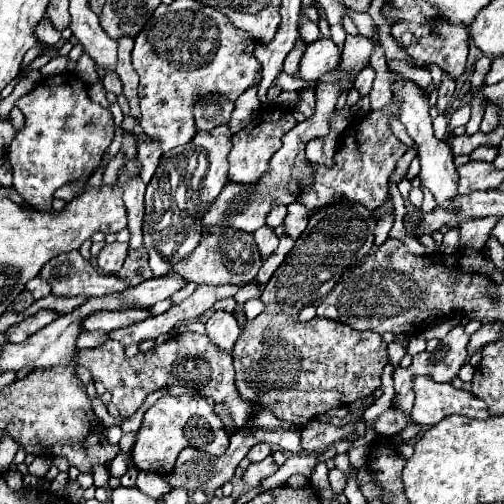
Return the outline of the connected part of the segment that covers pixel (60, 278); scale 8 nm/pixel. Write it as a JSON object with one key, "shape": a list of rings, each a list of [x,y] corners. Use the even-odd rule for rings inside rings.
{"shape":[[[70,251],[54,257],[44,265],[40,277],[52,285],[56,297],[98,297],[116,293],[128,287],[126,281],[118,281],[116,275],[102,275],[92,267],[80,251]]]}

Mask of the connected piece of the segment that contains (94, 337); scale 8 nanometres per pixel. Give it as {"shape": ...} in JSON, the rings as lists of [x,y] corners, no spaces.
{"shape":[[[84,331],[84,333],[80,333],[78,335],[78,349],[86,349],[86,347],[100,347],[100,343],[104,341],[104,337],[106,337],[106,333],[100,333],[100,331],[92,331],[92,333],[88,333],[88,331]]]}

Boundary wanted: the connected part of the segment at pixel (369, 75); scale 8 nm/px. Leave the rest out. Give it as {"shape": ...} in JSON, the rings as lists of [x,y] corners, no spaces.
{"shape":[[[368,65],[368,67],[364,67],[364,69],[358,73],[358,77],[356,77],[356,81],[354,81],[354,87],[356,87],[358,93],[364,97],[364,95],[370,93],[372,81],[374,81],[374,67]]]}

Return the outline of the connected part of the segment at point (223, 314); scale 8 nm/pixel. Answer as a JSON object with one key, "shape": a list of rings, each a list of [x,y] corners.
{"shape":[[[216,311],[206,321],[206,335],[216,345],[220,345],[220,349],[232,351],[238,335],[240,335],[240,327],[238,327],[238,323],[236,323],[232,313],[228,313],[228,311]]]}

